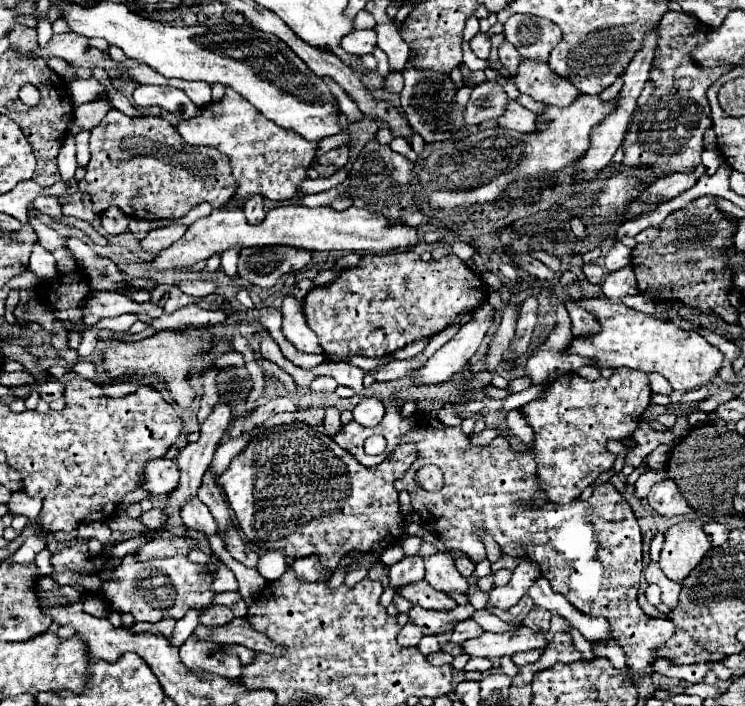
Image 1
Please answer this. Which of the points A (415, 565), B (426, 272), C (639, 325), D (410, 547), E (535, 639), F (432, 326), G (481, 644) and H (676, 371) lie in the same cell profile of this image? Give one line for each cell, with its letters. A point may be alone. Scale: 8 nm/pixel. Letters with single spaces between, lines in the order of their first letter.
A
B F
C H
D
E G

